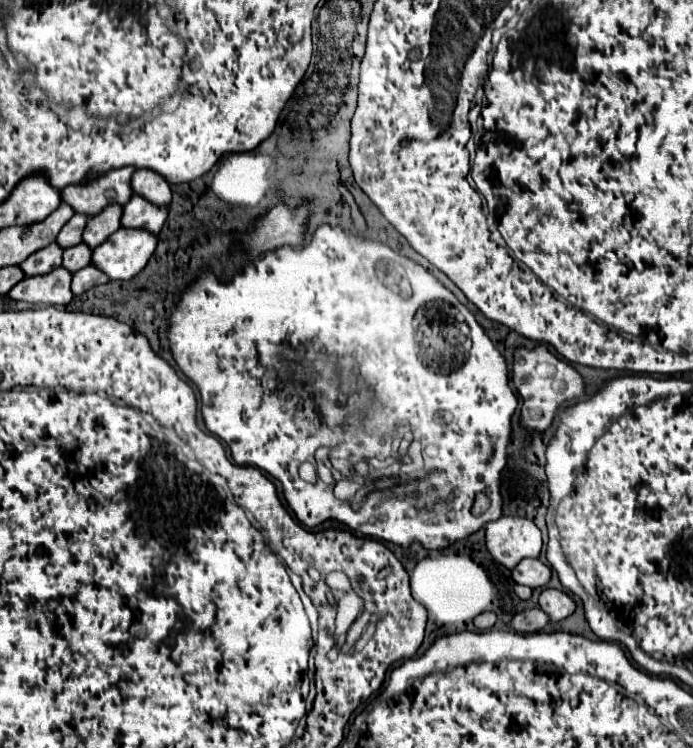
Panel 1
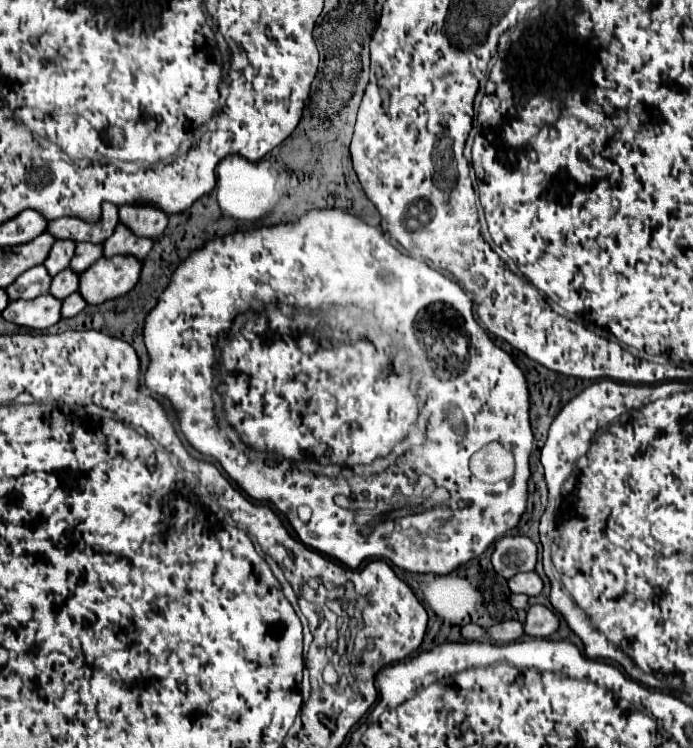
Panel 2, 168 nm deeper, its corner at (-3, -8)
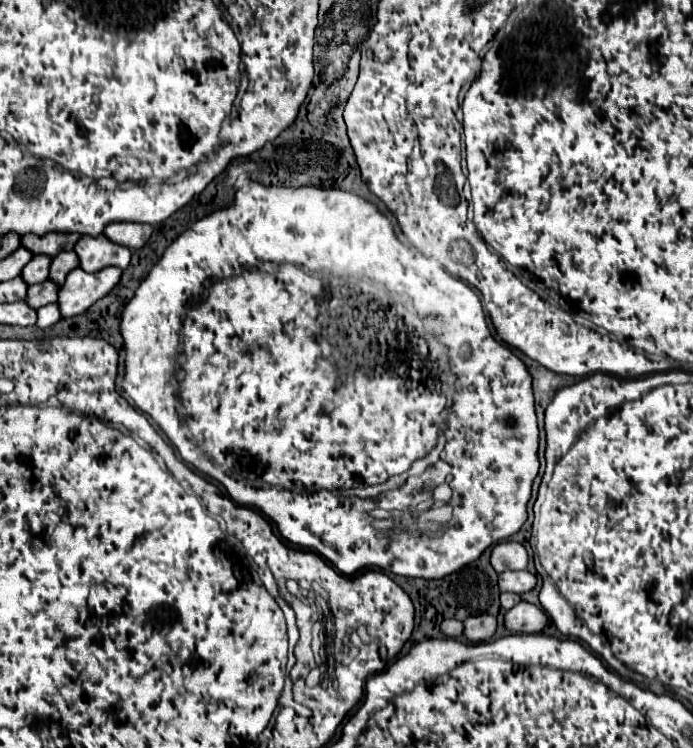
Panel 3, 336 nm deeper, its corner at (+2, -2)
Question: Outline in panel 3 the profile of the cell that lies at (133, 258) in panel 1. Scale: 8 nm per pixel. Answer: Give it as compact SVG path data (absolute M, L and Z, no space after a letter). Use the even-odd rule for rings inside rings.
M81 267L73 269L59 291L61 315L73 317L87 311L119 283L121 273L119 267L105 267L97 273L87 273Z

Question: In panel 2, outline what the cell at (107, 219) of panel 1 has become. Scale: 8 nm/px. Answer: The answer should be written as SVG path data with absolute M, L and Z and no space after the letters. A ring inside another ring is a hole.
M78 243L74 257L70 259L70 269L74 273L86 271L90 265L94 265L102 257L102 245L92 245L92 243Z

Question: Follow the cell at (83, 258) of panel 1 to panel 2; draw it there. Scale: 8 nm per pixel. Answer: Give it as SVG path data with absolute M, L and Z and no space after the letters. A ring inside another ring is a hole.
M64 269L62 273L58 273L52 283L50 283L50 291L52 295L56 295L56 299L66 299L66 295L74 293L78 289L78 275L70 269Z

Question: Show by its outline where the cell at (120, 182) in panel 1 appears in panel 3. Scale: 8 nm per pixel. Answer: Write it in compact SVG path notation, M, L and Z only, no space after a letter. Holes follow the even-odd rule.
M25 233L21 237L21 243L31 249L31 253L45 253L55 257L59 251L73 249L73 245L81 239L81 233L45 233L45 235L35 235L35 233Z

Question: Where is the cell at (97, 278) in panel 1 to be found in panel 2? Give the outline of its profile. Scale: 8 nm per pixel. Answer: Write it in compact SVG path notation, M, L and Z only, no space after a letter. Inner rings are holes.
M72 293L70 297L66 297L62 301L62 319L70 319L70 317L78 315L84 307L86 307L86 301L78 293Z

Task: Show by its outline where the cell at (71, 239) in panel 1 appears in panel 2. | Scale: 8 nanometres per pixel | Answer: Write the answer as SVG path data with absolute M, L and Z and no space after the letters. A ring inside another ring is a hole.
M56 241L54 243L54 247L52 247L52 251L50 251L50 255L46 257L46 263L44 263L46 271L50 271L52 277L68 267L70 257L74 255L74 247L76 245L72 241Z

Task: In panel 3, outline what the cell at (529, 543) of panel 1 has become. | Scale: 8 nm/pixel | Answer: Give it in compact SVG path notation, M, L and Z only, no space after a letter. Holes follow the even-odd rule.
M501 541L491 551L491 565L497 573L527 569L527 549L517 541Z

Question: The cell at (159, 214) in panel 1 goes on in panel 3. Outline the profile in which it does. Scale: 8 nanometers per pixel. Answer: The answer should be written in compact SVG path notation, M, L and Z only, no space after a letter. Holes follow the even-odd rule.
M83 235L81 241L77 241L73 251L79 255L79 267L89 273L95 273L109 265L127 269L131 261L131 251L123 245L109 241L105 235L99 237Z

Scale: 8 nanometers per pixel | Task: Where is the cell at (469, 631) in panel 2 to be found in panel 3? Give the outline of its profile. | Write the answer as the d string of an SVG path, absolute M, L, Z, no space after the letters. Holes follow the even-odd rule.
M445 619L441 623L441 631L447 635L447 637L461 637L463 635L463 623L457 621L457 619Z

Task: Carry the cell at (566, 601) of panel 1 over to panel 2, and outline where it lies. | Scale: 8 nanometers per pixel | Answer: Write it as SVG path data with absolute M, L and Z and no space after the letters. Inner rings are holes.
M534 605L526 611L526 621L524 621L524 633L530 637L548 637L556 633L558 629L558 615L544 607L544 605Z

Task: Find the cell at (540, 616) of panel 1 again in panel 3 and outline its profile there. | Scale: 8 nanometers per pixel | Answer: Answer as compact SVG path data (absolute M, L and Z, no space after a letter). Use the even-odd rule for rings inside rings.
M489 613L465 619L465 637L471 641L489 641L497 631L497 619Z

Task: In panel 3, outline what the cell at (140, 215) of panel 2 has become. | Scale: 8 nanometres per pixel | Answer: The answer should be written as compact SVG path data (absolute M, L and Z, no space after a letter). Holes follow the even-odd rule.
M109 223L105 227L105 235L111 241L117 241L119 245L125 245L129 249L141 249L151 233L153 227L147 223Z

